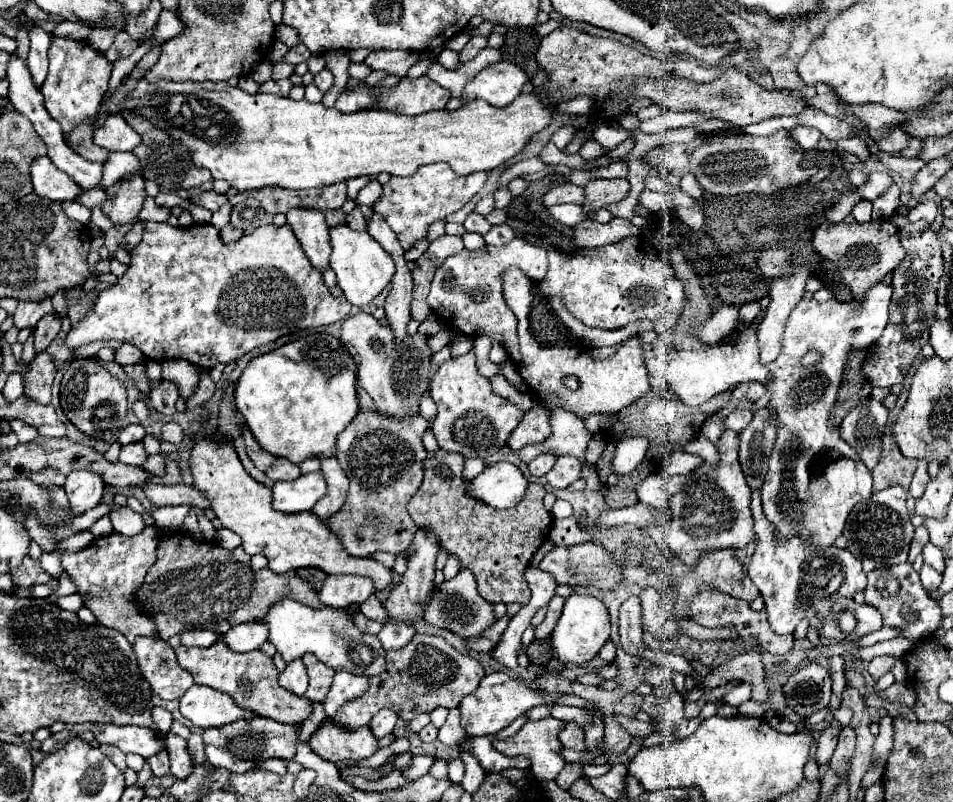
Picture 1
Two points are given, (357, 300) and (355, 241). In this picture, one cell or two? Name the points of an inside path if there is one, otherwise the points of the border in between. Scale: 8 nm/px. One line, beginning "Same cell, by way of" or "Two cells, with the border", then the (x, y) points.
Same cell, by way of (359, 292)

